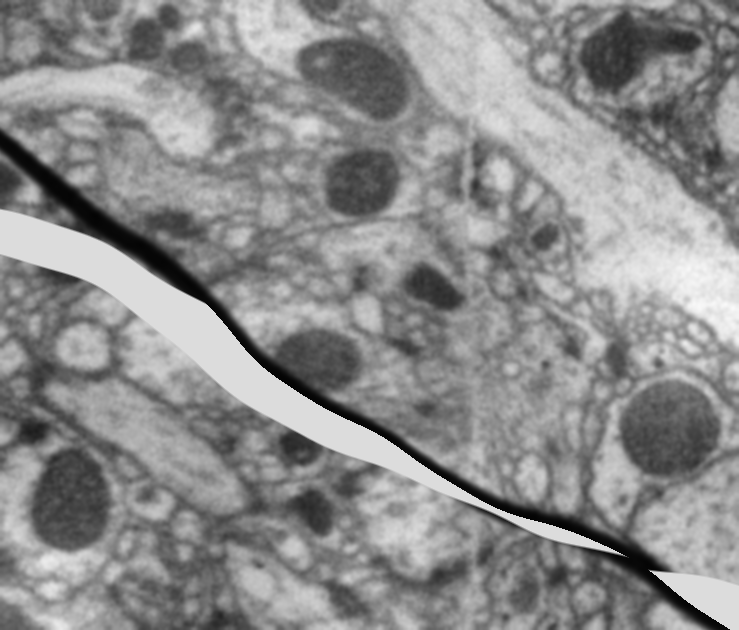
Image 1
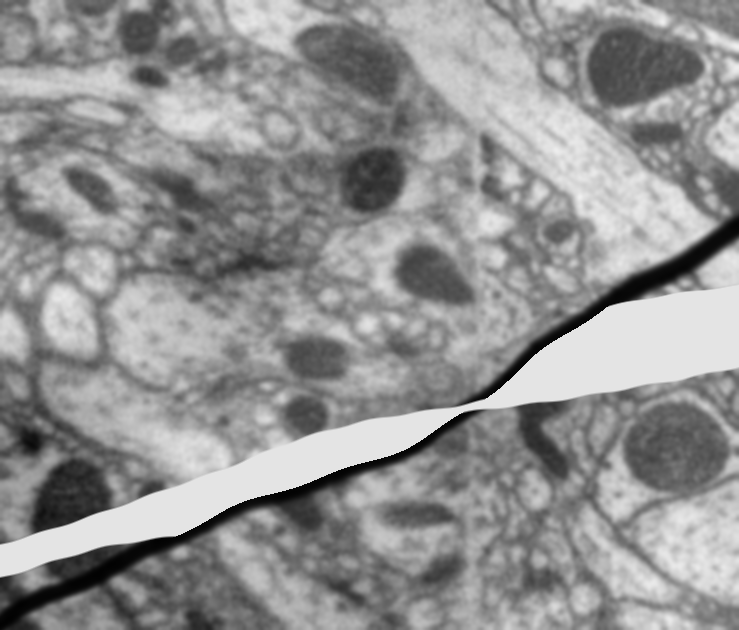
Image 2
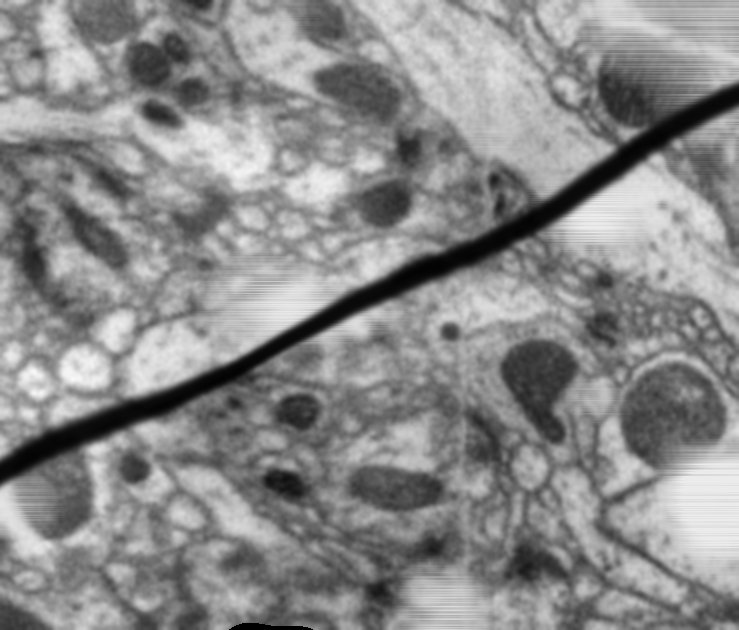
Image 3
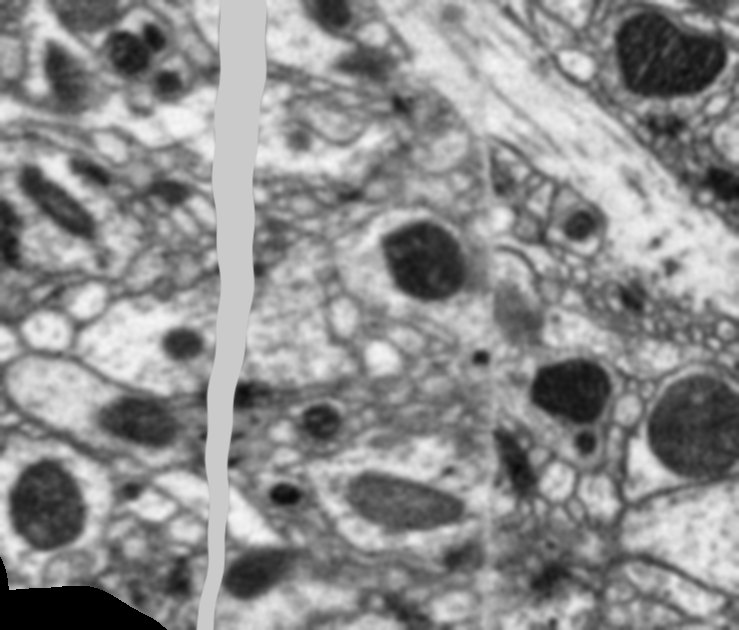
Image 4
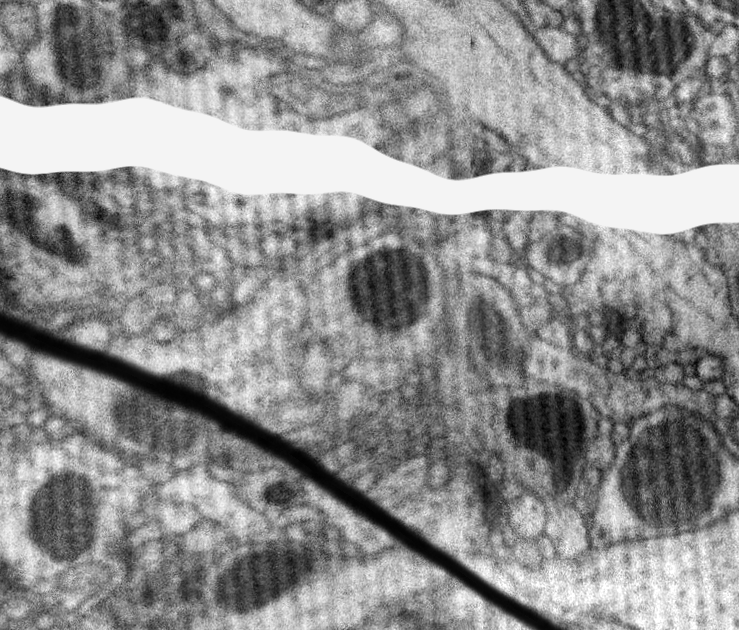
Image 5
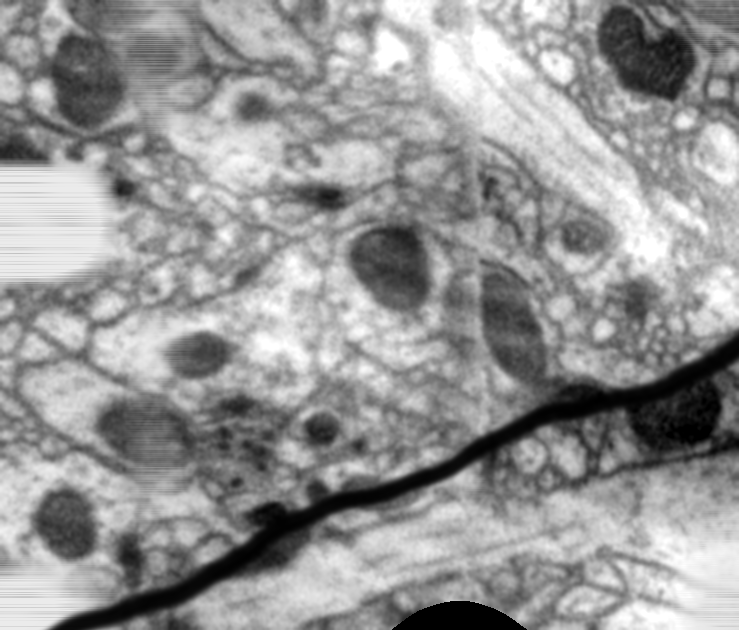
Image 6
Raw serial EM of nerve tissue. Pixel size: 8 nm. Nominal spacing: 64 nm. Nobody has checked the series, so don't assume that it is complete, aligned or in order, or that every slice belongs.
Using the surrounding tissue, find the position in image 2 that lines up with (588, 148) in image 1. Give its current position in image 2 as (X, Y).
(596, 157)

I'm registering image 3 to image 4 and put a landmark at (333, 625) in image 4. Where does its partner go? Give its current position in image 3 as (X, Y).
(320, 610)

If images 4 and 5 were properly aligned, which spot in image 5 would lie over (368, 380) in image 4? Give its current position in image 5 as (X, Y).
(342, 420)

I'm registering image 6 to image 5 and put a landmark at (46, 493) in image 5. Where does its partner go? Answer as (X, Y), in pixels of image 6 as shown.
(49, 502)

